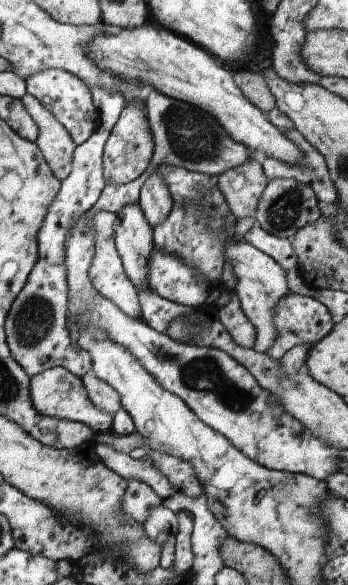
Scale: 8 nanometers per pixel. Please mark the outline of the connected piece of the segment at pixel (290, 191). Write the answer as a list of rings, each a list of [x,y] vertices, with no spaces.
[[[295,179],[269,181],[257,204],[254,216],[256,224],[268,234],[290,240],[306,225],[316,222],[321,217],[321,210],[318,209],[319,201],[316,191],[309,184]]]

